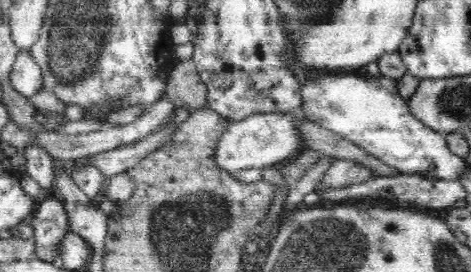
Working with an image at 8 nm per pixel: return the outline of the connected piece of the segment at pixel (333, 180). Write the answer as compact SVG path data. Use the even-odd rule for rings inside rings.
M335 159L331 167L326 171L325 175L315 187L315 193L320 195L324 189L329 186L331 188L347 187L354 183L363 183L369 178L375 177L373 170L363 166L363 164L346 159Z

